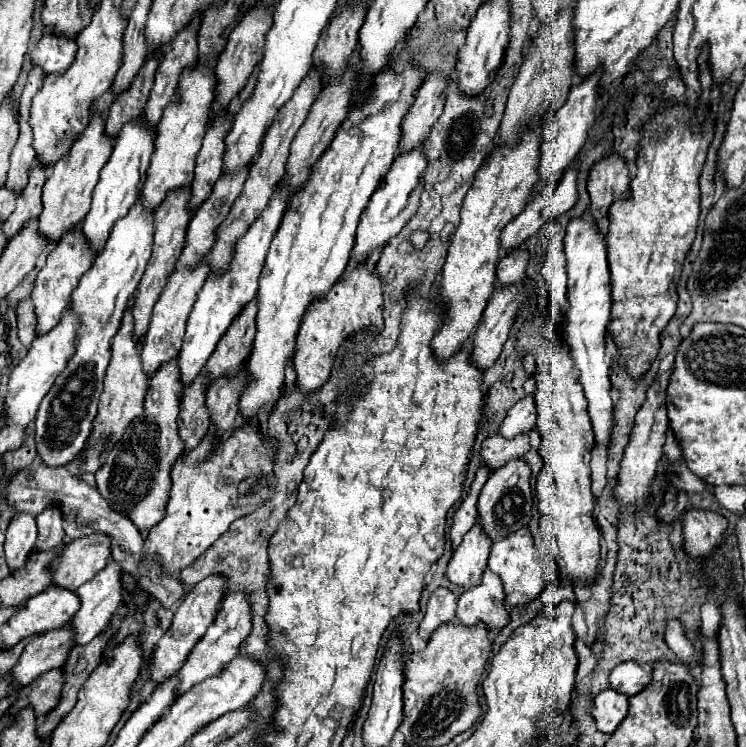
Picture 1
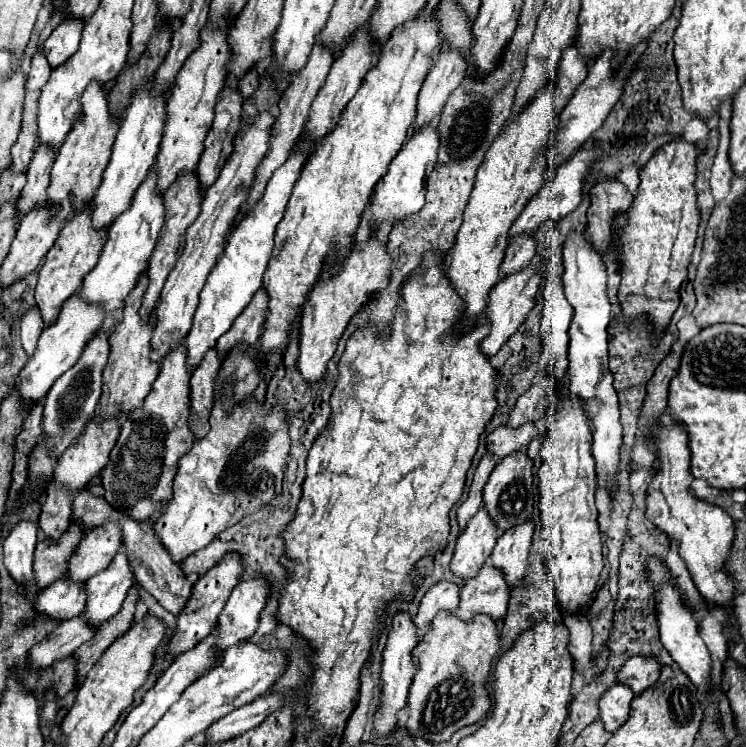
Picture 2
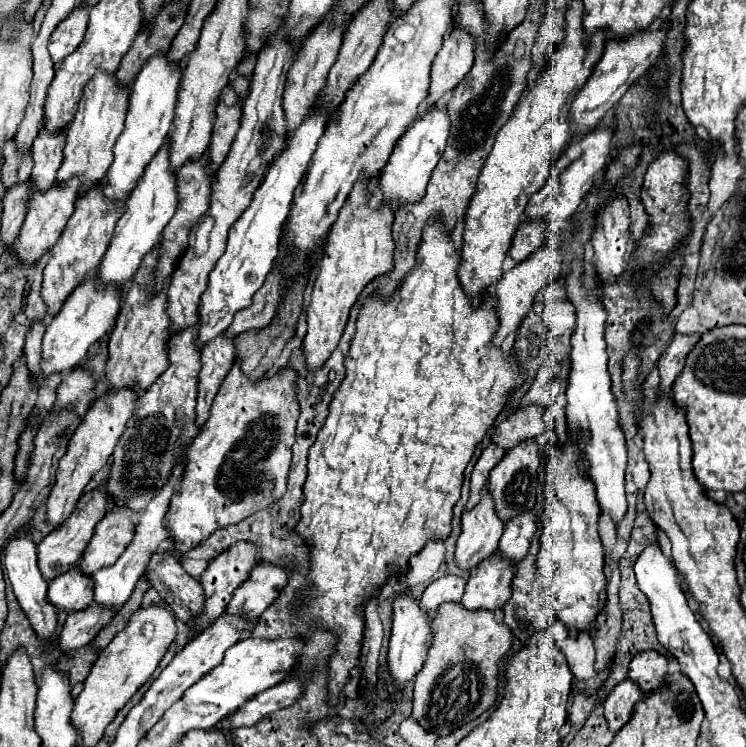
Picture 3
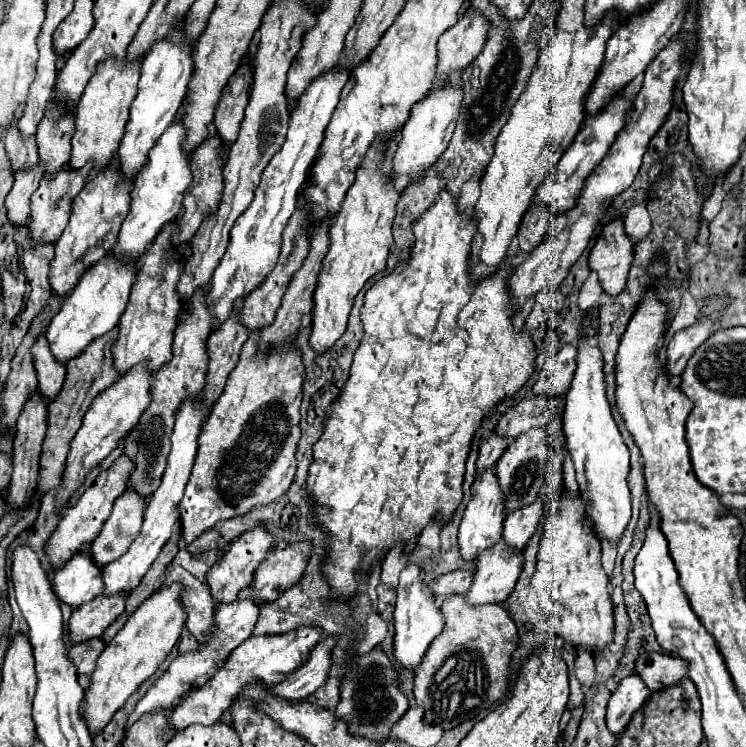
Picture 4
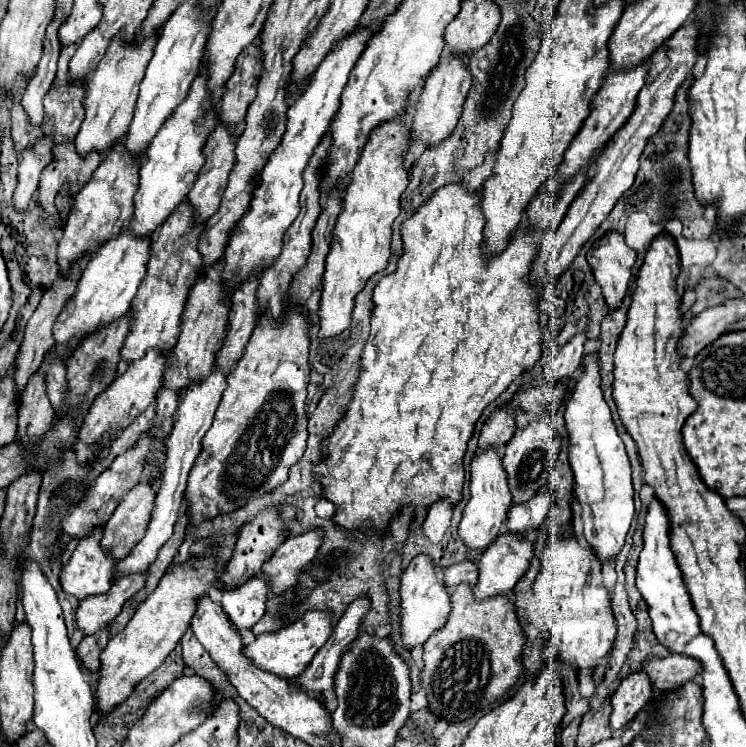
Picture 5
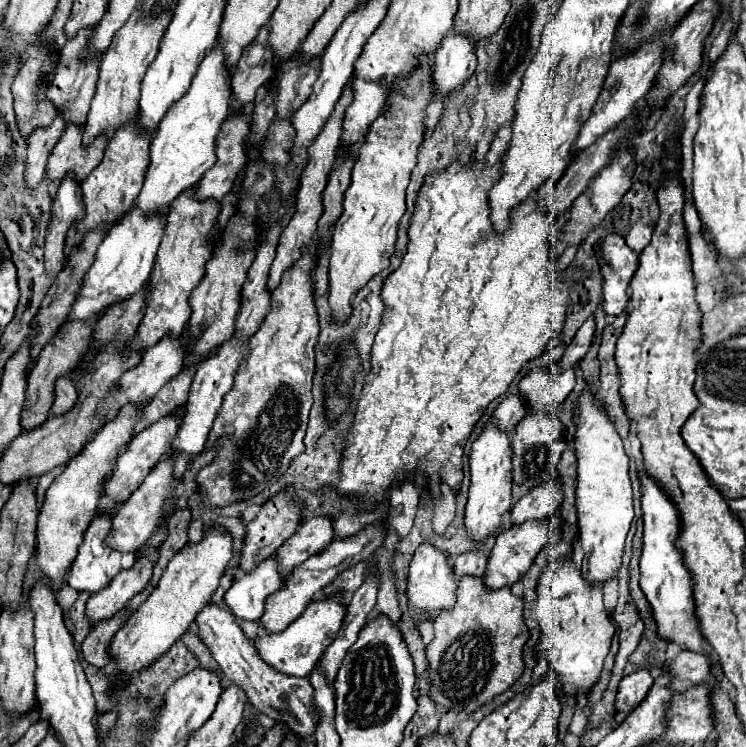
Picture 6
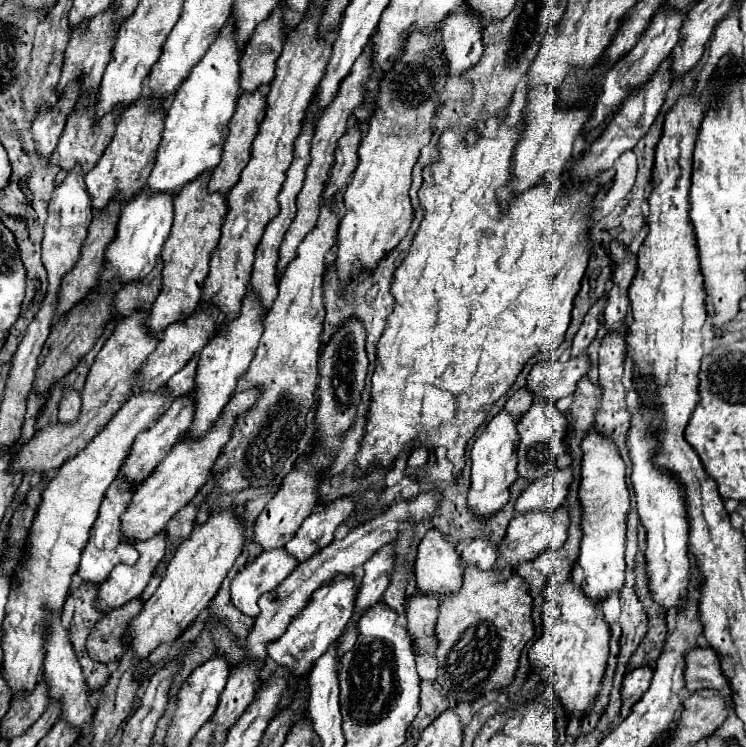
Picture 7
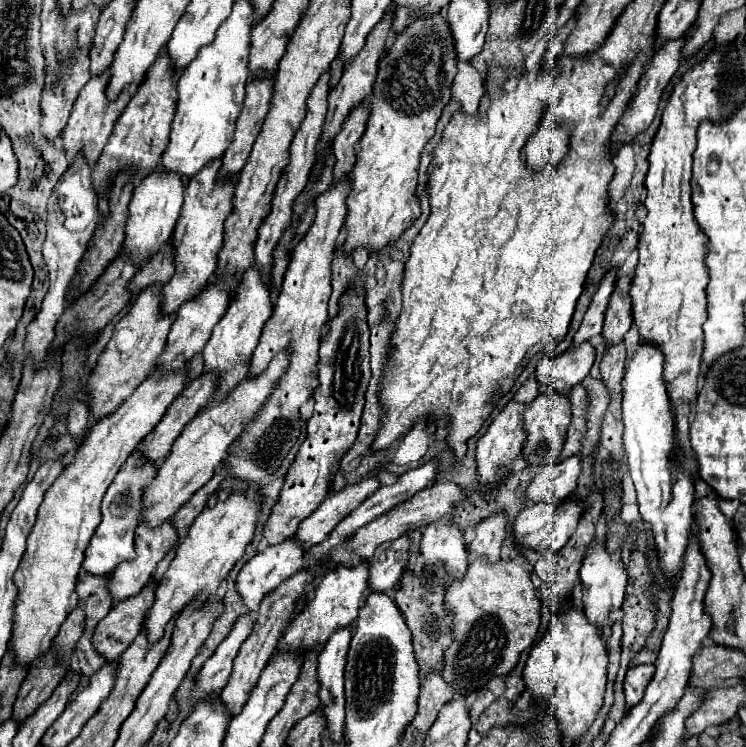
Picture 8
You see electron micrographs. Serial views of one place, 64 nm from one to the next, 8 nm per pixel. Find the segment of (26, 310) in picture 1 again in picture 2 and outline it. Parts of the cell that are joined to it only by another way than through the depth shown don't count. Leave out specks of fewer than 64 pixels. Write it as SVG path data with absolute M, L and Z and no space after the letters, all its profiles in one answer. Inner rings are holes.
M38 308L28 310L22 320L22 346L28 356L32 356L32 352L36 350L42 330L44 330L44 320L40 316L40 310Z

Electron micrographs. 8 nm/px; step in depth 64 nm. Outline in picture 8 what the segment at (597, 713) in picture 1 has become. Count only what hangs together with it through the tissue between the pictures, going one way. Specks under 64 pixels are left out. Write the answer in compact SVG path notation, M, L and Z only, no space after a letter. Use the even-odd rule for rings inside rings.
M644 664L644 666L632 666L626 674L626 680L624 680L624 692L626 692L626 702L628 702L628 708L632 708L634 704L638 704L644 696L644 690L648 686L648 682L652 680L656 672L656 666L654 664Z

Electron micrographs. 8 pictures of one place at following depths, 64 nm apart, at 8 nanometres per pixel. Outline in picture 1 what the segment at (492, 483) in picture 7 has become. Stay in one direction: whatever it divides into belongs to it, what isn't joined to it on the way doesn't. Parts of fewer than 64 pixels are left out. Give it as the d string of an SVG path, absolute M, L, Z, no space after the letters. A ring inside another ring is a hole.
M478 518L476 524L470 528L470 532L464 534L462 542L454 550L452 560L448 562L446 574L450 582L464 586L464 588L476 586L488 564L492 544L494 540L488 540L488 534L484 532L484 526Z

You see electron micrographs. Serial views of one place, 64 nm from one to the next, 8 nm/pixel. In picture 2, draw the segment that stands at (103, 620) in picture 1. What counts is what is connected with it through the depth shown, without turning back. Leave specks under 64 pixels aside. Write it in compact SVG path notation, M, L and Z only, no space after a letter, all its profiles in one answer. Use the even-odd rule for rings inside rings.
M118 552L112 564L86 580L88 602L82 618L86 618L92 626L100 626L108 618L112 618L128 596L130 586L134 584L134 568L130 564L130 556Z

